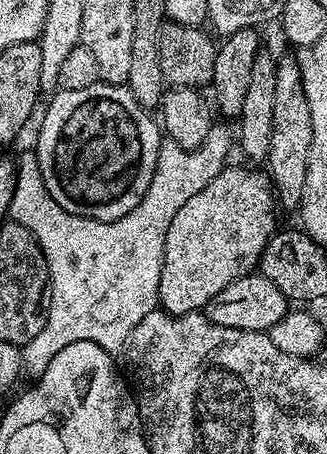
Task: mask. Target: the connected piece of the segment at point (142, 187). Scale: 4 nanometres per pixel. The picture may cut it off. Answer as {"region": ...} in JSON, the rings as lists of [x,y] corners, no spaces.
{"region":[[[95,83],[93,85],[85,85],[79,89],[59,88],[54,95],[55,97],[50,101],[50,106],[46,109],[46,114],[42,117],[42,126],[38,129],[38,149],[36,148],[36,156],[42,172],[42,181],[48,187],[50,197],[56,199],[56,203],[60,203],[60,207],[64,207],[64,211],[74,213],[77,217],[95,217],[97,221],[115,221],[124,215],[128,215],[128,211],[136,208],[144,199],[144,195],[152,183],[152,175],[156,171],[156,163],[158,162],[158,152],[162,144],[164,144],[159,122],[155,118],[154,122],[146,114],[149,112],[136,100],[133,91],[122,83]]]}

